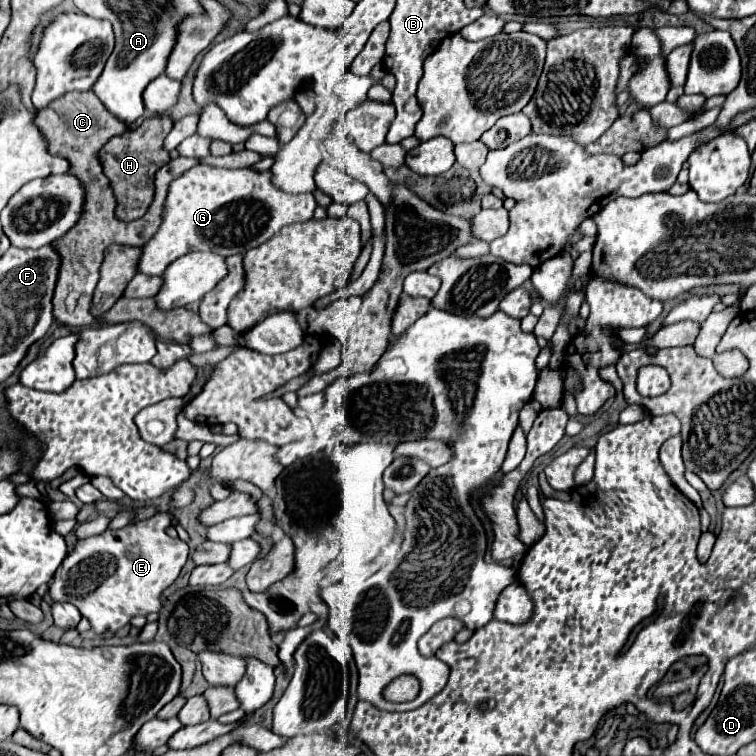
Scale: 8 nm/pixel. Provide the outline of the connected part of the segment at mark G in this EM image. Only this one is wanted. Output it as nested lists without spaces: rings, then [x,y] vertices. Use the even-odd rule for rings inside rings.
[[[198,164],[170,182],[162,224],[142,246],[138,272],[160,276],[170,262],[188,252],[214,252],[218,256],[242,254],[266,242],[282,226],[310,220],[314,210],[316,200],[312,194],[290,196],[274,188],[270,184],[270,170],[254,174],[250,168],[226,170]]]

